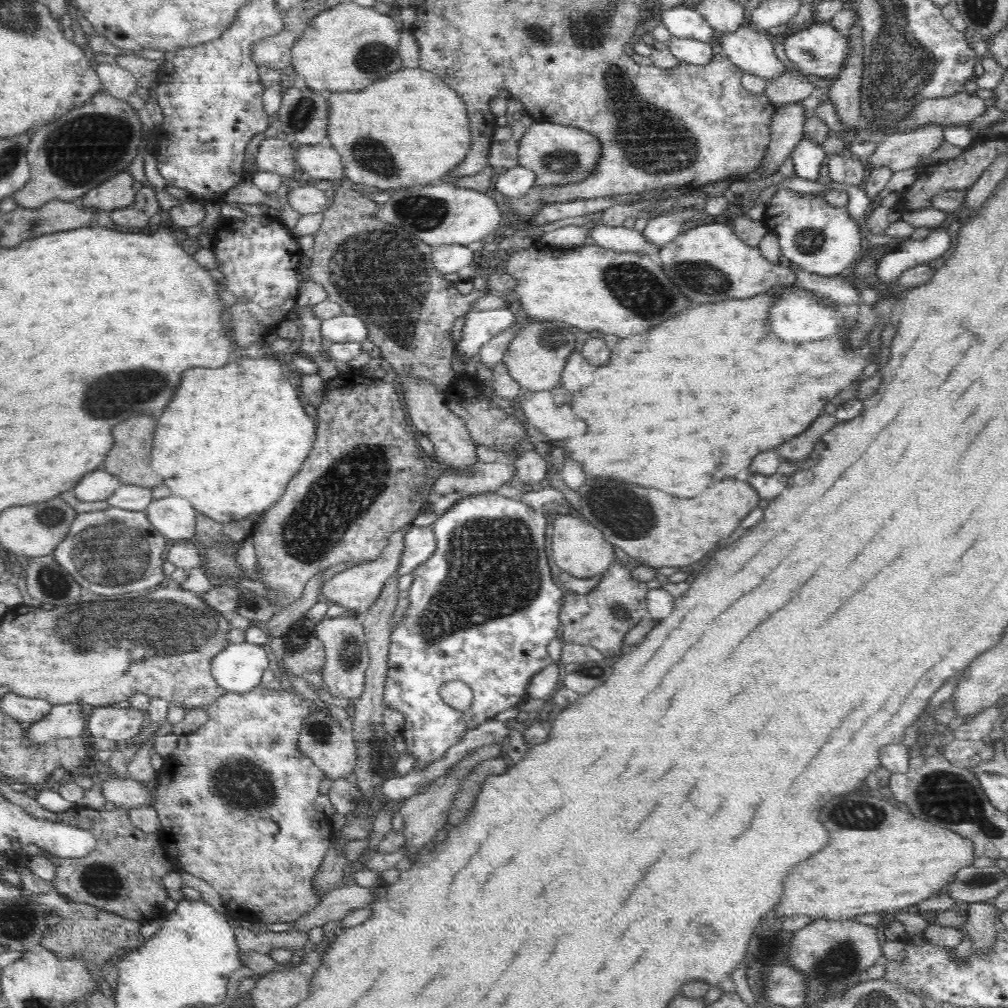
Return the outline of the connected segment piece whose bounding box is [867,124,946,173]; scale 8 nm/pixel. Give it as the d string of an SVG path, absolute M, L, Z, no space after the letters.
M926 124L902 133L893 133L880 141L868 158L868 166L888 166L891 172L915 167L944 144L944 129L939 124Z

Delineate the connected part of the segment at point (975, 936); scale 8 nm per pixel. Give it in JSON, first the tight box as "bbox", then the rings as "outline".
{"bbox":[964,902,1004,952],"outline":[[[989,902],[969,903],[966,911],[968,920],[964,927],[967,937],[973,940],[974,949],[979,952],[990,950],[995,941],[996,933],[1004,929],[1004,924],[1000,922],[999,910]]]}

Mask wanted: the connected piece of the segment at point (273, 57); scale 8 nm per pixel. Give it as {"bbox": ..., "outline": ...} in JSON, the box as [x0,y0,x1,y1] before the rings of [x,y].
{"bbox":[252,28,294,70],"outline":[[[284,28],[278,34],[259,40],[252,46],[252,59],[257,66],[282,70],[292,64],[291,50],[294,46],[293,30]]]}

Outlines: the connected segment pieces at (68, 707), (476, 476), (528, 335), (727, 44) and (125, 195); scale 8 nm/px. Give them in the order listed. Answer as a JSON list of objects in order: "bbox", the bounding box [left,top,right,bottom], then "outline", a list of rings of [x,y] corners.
[{"bbox":[26,702,87,743],"outline":[[[82,702],[56,704],[46,716],[28,727],[26,738],[34,743],[50,742],[56,738],[76,738],[85,728],[83,719],[87,709]]]},{"bbox":[427,461,516,515],"outline":[[[478,461],[470,472],[464,474],[440,474],[427,496],[428,511],[438,515],[445,513],[452,505],[475,494],[495,491],[516,474],[514,464],[485,463]]]},{"bbox":[501,320,576,393],"outline":[[[533,320],[521,327],[504,352],[501,362],[508,369],[510,377],[519,382],[524,391],[536,393],[552,390],[556,385],[560,385],[564,366],[576,346],[576,338],[571,331],[572,326],[564,322]]]},{"bbox":[718,24,786,80],"outline":[[[747,24],[740,25],[734,32],[718,38],[721,54],[728,57],[744,74],[754,74],[765,80],[786,72],[786,62],[774,53],[768,34],[757,32]]]},{"bbox":[79,170,136,212],"outline":[[[129,170],[116,173],[108,181],[83,194],[79,203],[84,204],[83,208],[92,208],[99,212],[130,206],[136,198],[136,190],[132,187],[134,181]]]}]

